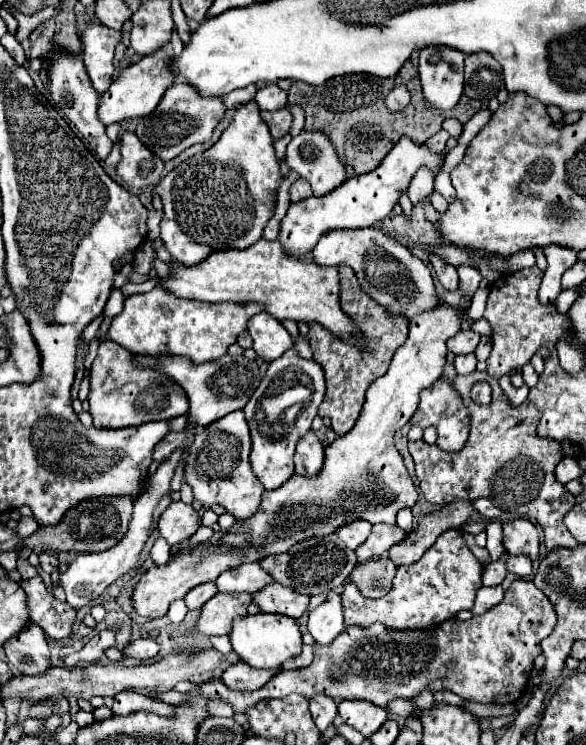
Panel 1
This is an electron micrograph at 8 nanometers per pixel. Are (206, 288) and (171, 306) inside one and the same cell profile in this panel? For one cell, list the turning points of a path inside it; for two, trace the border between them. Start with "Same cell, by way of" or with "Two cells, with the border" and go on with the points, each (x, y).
Two cells, with the border (159, 285), (160, 287), (163, 287), (167, 292), (173, 293), (180, 299), (189, 299), (208, 303), (256, 302), (265, 305), (265, 312)

